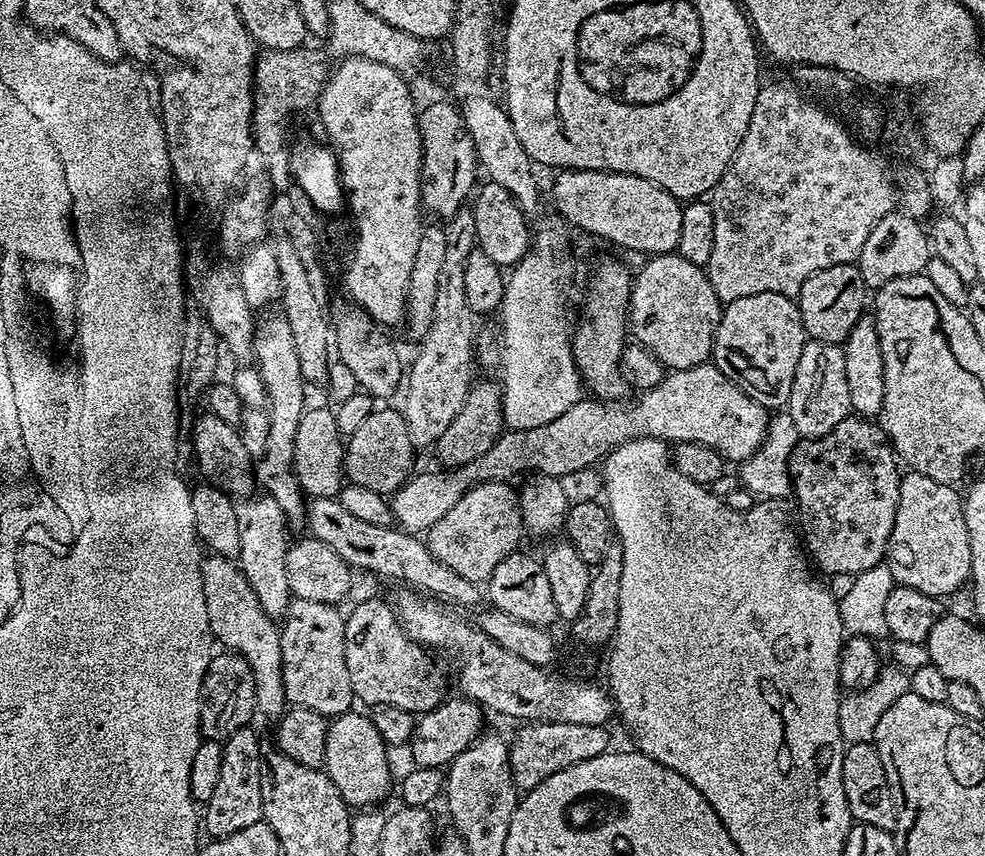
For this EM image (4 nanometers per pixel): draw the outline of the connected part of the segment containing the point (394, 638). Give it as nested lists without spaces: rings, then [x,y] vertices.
[[[364,600],[344,621],[346,670],[350,670],[353,697],[367,706],[398,706],[413,714],[429,712],[446,699],[444,680],[431,660],[429,649],[415,644],[396,617],[396,609],[384,600]]]

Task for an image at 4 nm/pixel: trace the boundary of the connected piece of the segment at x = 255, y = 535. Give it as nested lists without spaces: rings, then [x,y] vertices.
[[[256,494],[236,504],[238,514],[238,563],[244,571],[250,590],[262,606],[262,610],[273,618],[283,618],[294,597],[290,590],[290,578],[286,578],[286,554],[290,547],[288,519],[282,514],[282,506],[267,494]]]

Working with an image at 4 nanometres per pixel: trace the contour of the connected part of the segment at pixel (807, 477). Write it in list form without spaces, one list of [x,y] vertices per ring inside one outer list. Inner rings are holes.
[[[849,414],[845,420],[838,422],[838,426],[834,426],[834,430],[830,430],[830,434],[813,440],[801,439],[792,452],[791,463],[792,492],[800,507],[799,527],[811,563],[829,577],[865,572],[878,566],[888,555],[902,475],[896,449],[883,427],[875,419]]]

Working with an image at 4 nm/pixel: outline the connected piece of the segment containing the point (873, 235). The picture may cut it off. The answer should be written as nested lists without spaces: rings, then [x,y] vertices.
[[[894,210],[870,230],[870,238],[866,238],[866,246],[862,246],[862,254],[858,267],[865,284],[875,290],[886,286],[894,278],[919,276],[925,271],[928,261],[934,256],[929,233],[919,219],[908,216],[903,210]]]

